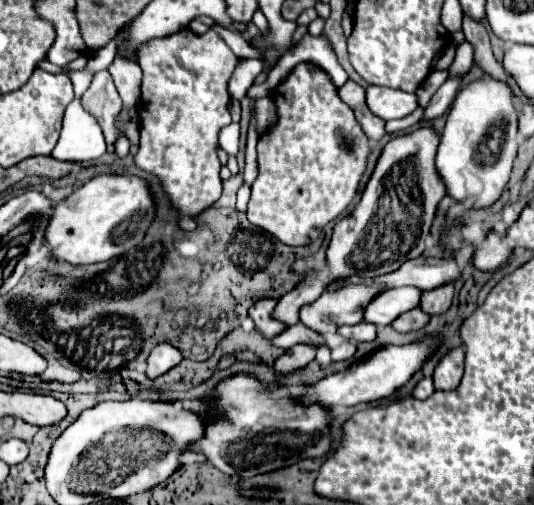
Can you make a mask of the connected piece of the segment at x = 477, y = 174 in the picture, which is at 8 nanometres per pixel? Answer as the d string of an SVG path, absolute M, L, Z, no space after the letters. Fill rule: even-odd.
M484 75L476 81L472 81L470 85L466 85L456 101L450 107L448 119L446 119L446 127L442 131L442 139L440 139L440 147L438 147L438 155L436 155L436 169L450 193L450 197L454 197L456 201L464 201L468 197L476 197L474 207L488 207L492 205L504 185L510 179L510 169L512 169L512 159L516 155L518 143L516 143L516 131L518 131L518 113L512 105L512 87L504 81L498 81L490 75ZM502 121L506 121L504 131L506 131L506 139L504 139L504 147L500 153L500 159L496 163L482 163L478 161L478 145L486 141L488 131L492 125L500 125Z

